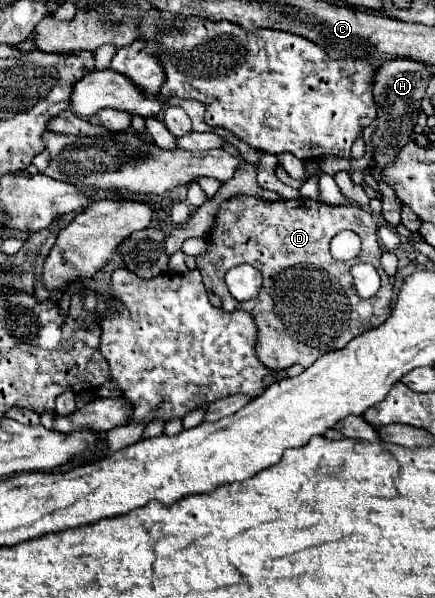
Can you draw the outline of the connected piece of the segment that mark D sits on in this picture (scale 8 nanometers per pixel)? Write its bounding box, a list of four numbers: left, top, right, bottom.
[195,196,393,370]

